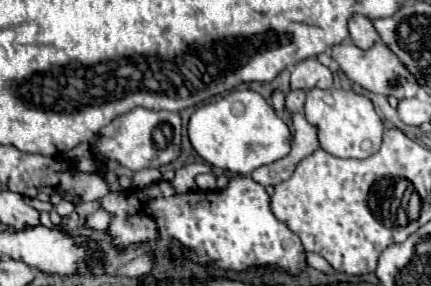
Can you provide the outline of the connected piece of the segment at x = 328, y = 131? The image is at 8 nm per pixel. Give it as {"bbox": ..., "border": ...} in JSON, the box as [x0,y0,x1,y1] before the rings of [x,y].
{"bbox":[305,89,383,159],"border":[[[311,89],[305,99],[305,119],[317,129],[319,145],[335,157],[365,159],[379,151],[383,137],[383,121],[375,113],[373,103],[345,89]]]}

